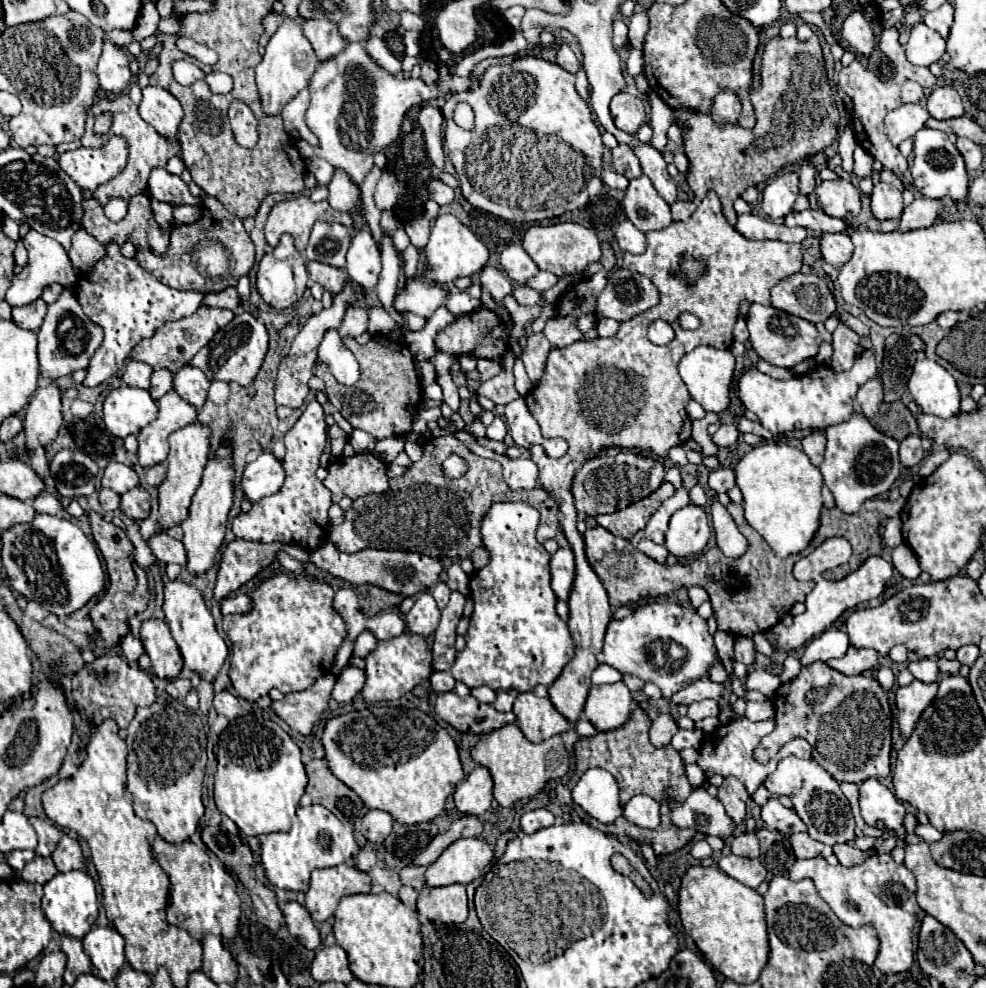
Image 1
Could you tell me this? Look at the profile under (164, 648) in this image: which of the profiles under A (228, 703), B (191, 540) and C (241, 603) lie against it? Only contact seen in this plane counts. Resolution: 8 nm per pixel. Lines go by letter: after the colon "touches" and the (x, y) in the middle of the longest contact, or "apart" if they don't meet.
A: apart
B: apart
C: apart

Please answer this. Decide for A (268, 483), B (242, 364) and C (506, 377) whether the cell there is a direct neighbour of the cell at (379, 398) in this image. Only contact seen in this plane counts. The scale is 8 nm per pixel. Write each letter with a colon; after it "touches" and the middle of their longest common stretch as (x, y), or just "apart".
A: apart
B: apart
C: apart

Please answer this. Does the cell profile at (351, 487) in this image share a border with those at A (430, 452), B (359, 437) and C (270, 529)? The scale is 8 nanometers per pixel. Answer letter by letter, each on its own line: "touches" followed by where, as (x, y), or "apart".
A: touches (373, 493)
B: touches (364, 452)
C: touches (329, 490)

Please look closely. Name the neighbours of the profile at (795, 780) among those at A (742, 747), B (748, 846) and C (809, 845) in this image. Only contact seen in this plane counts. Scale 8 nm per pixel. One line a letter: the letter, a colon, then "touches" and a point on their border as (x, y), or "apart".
A: touches (782, 758)
B: apart
C: touches (817, 839)

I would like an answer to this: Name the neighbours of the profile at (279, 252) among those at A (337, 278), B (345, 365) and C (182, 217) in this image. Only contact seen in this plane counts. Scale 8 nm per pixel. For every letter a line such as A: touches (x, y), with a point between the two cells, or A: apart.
A: touches (307, 271)
B: apart
C: apart

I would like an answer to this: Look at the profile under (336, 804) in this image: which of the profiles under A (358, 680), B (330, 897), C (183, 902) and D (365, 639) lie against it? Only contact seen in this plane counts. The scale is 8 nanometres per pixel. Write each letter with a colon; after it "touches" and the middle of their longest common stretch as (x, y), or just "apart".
A: apart
B: apart
C: apart
D: apart

